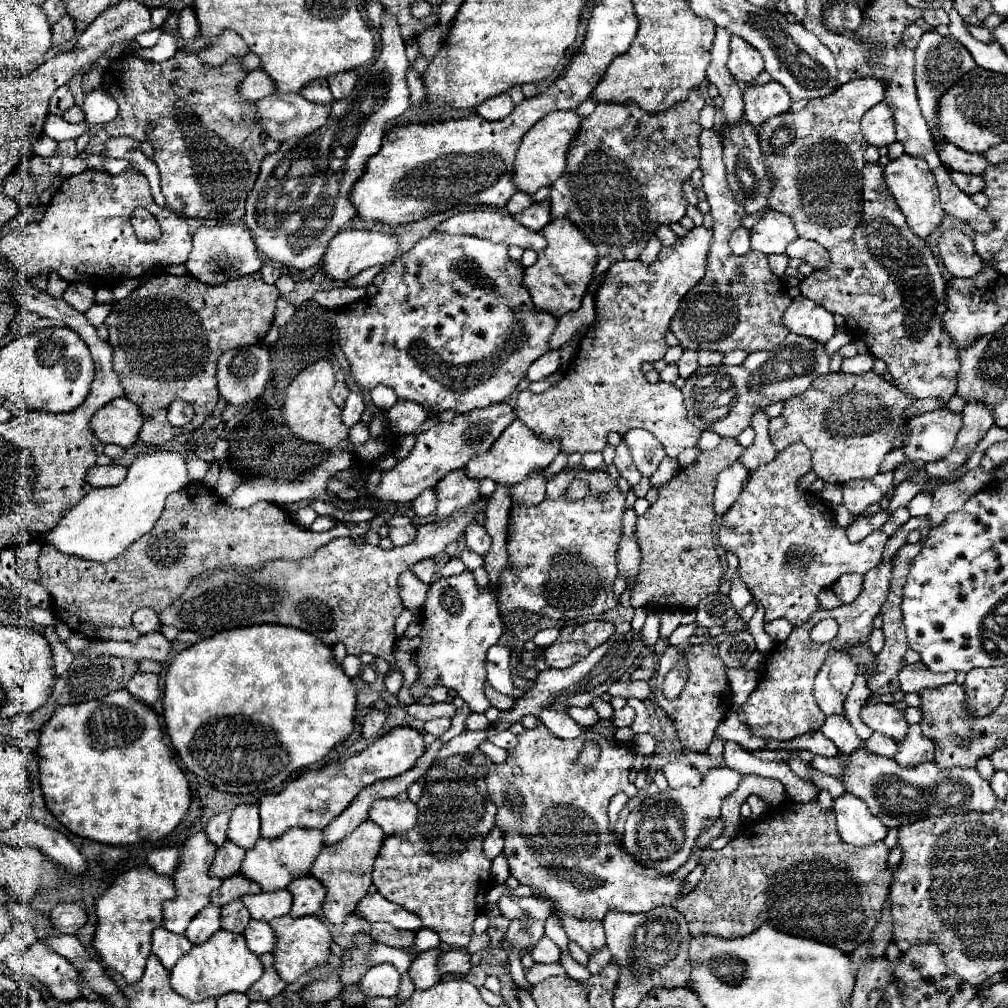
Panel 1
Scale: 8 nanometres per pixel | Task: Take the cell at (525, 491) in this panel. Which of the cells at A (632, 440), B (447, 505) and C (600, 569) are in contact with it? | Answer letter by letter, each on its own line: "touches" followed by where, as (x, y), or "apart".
A: apart
B: apart
C: touches (535, 503)

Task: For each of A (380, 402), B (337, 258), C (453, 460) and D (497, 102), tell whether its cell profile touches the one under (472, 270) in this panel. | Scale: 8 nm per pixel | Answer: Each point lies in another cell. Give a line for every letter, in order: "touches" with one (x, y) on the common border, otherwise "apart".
A: touches (388, 387)
B: touches (392, 262)
C: touches (480, 407)
D: apart

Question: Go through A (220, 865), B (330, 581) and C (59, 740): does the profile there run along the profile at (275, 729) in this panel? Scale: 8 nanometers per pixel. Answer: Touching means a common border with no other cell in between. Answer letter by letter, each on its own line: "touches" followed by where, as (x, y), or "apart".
A: apart
B: touches (309, 633)
C: touches (171, 747)

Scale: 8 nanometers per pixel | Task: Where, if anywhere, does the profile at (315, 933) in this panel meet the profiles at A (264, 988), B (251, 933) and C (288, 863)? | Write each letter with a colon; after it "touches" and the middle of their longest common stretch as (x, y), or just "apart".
A: touches (276, 970)
B: touches (274, 935)
C: apart

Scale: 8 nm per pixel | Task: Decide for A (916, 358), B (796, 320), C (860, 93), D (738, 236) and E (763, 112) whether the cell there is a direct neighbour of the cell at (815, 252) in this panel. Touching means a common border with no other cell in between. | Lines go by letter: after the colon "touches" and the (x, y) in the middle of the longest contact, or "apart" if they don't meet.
A: touches (827, 263)
B: apart
C: touches (813, 240)
D: apart
E: apart

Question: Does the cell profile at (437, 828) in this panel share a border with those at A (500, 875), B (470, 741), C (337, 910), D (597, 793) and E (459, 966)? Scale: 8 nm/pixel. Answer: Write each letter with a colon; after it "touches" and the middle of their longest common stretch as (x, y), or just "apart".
A: touches (491, 873)
B: touches (451, 755)
C: touches (375, 859)
D: touches (487, 786)
E: touches (455, 948)

